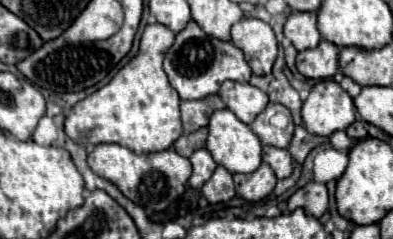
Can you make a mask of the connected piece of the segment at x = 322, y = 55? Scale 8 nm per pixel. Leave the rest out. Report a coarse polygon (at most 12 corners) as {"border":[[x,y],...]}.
{"border":[[320,41],[298,53],[296,67],[308,79],[338,71],[338,47]]}

